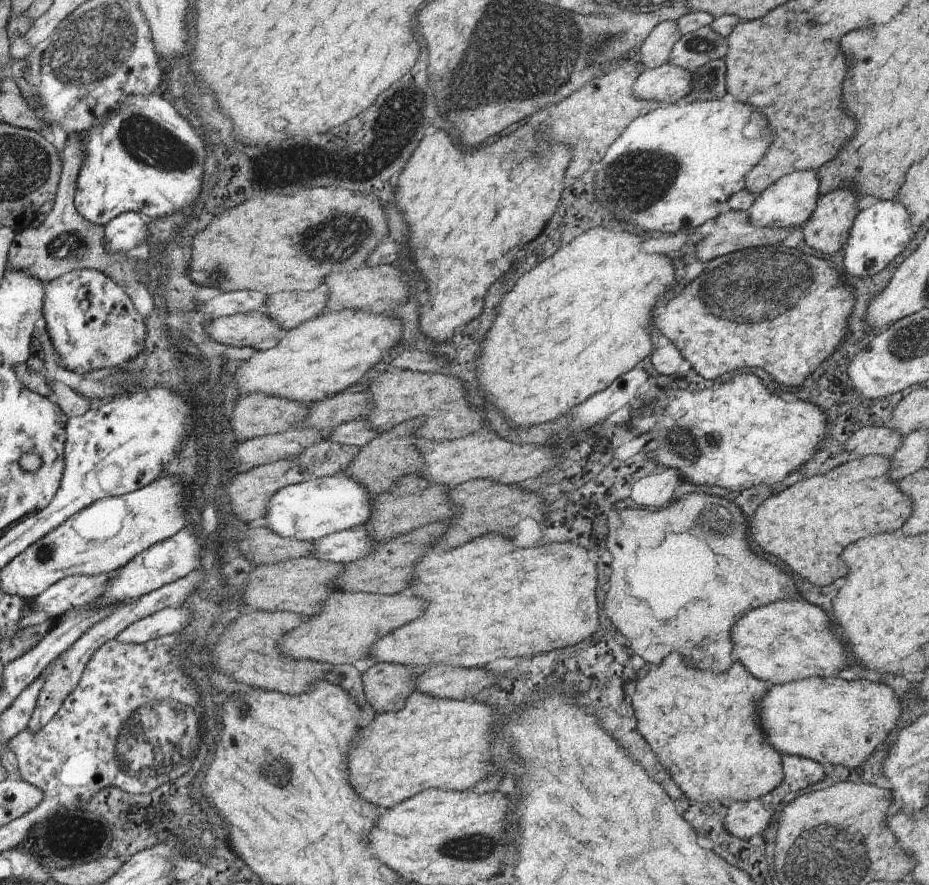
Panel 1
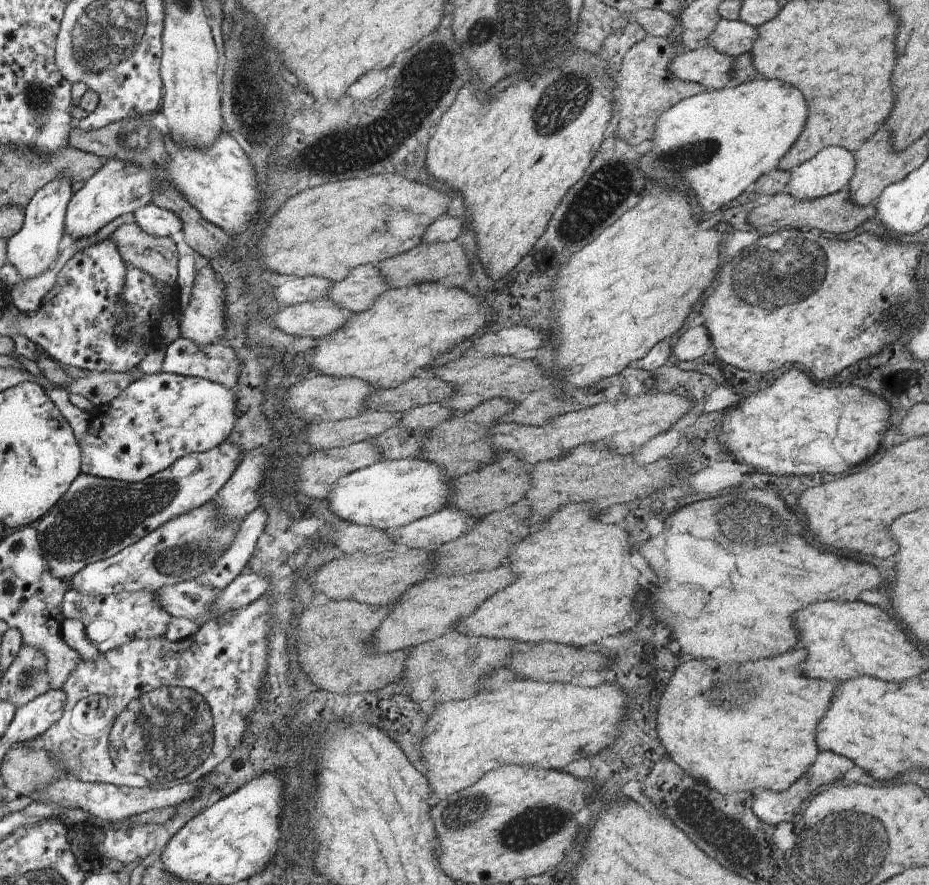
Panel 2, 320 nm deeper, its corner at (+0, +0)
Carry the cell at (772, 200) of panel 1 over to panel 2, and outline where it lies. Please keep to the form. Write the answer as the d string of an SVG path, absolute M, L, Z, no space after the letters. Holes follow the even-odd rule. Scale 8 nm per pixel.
M841 146L824 147L814 158L806 160L800 166L790 171L790 180L786 186L786 194L794 196L796 200L816 200L829 194L840 192L847 188L852 176L854 176L856 159L854 153Z

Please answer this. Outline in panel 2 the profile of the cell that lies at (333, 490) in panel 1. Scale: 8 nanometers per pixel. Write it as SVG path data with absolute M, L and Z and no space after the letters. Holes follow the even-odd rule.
M420 456L400 460L385 459L340 478L328 494L327 509L334 519L392 531L447 507L452 493L449 480L447 475L442 474L438 464L426 462Z

